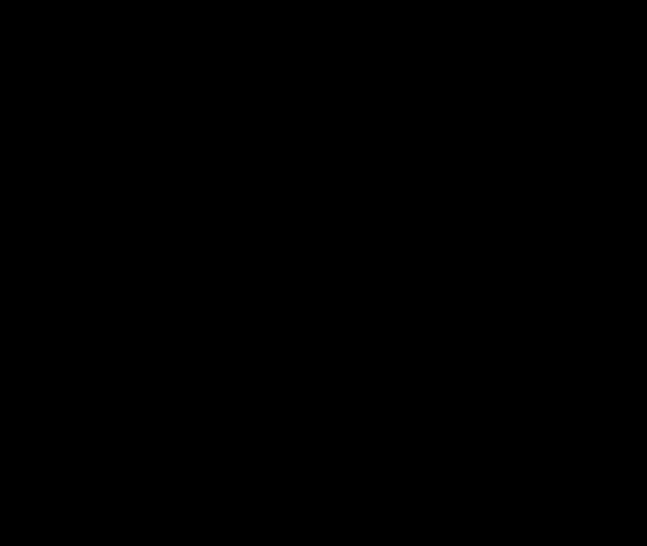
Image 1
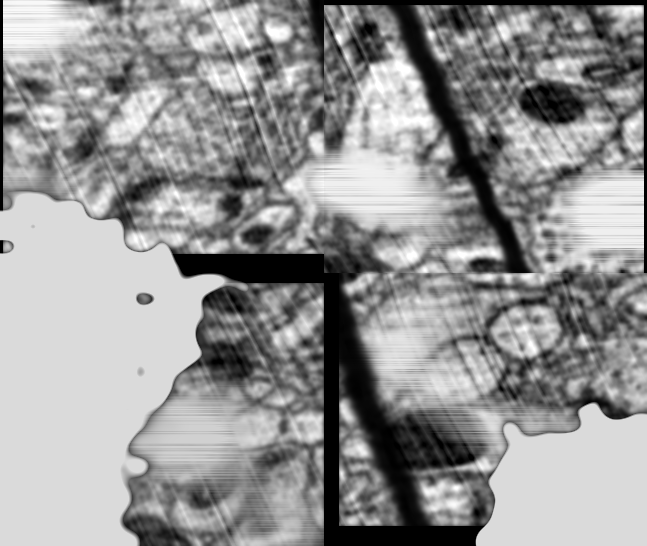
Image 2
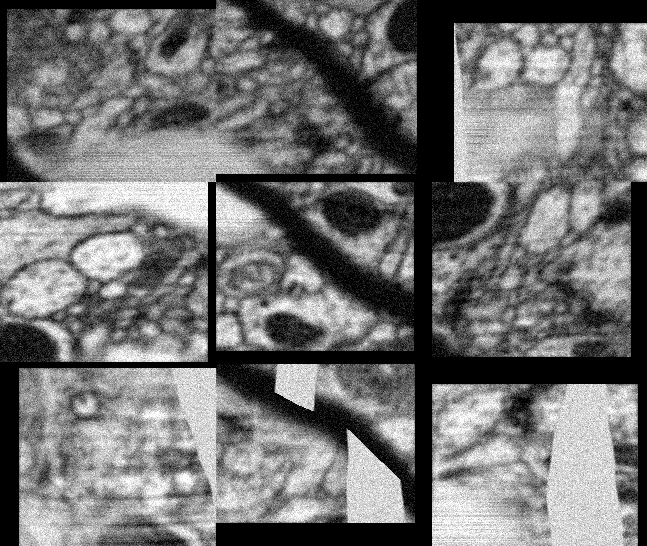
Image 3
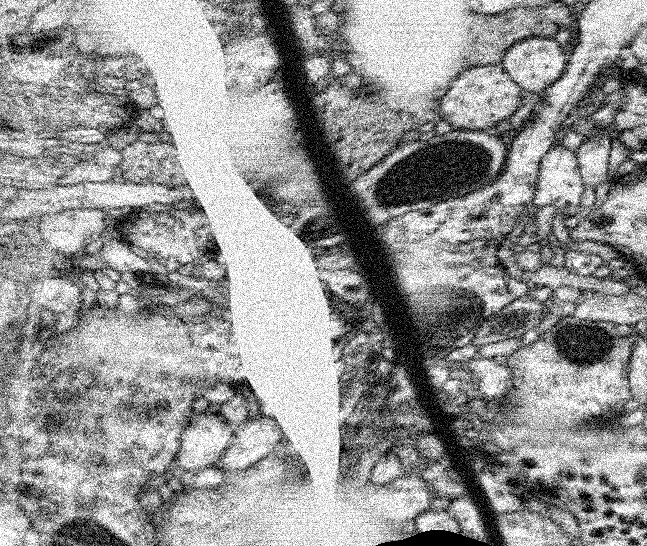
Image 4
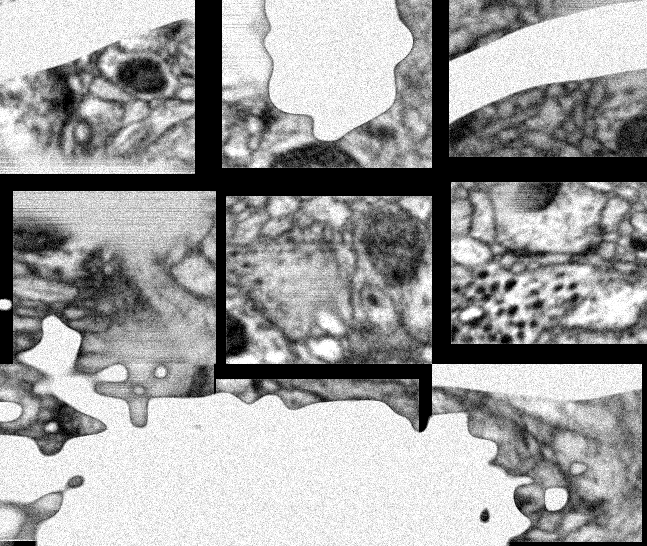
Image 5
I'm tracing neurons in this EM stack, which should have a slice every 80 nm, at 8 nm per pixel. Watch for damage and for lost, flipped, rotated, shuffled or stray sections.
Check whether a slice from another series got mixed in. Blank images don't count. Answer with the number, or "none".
none

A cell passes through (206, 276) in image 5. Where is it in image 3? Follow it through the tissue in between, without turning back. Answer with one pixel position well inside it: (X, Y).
(543, 67)

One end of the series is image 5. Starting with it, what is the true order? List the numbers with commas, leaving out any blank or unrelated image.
5, 4, 3, 2

